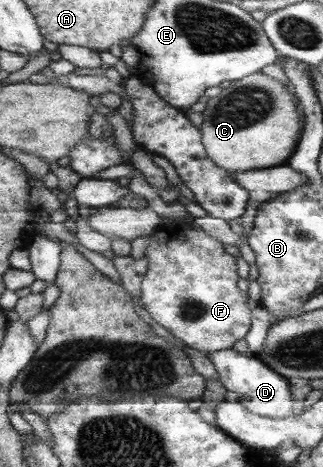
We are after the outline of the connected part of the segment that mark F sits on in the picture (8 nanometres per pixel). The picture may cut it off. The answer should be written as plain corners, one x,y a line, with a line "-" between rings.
184,220
174,221
173,223
166,224
161,228
157,228
154,233
151,233
151,235
146,235
146,236
151,236
151,243
146,248
146,259
148,261
148,270
141,282
141,298
144,303
144,306
149,311
149,315
152,317
152,319
154,319
159,325
164,327
168,332
172,333
172,335
174,335
176,338
181,340
186,346
192,347
199,351
205,351
206,353
209,353
209,351
222,351
223,349
230,349
231,347
234,347
234,345
236,345
236,341
240,341
240,339
244,339
244,337
248,335
248,331
250,331
250,325
252,325
252,310
248,308
248,303
246,302
246,294
244,294
243,291
238,289
238,279
240,279
240,277
238,276
238,265
236,265
236,258
234,258
234,256
224,251
224,247
222,246
223,244
218,242
216,238
206,234
201,228
196,228
196,226
192,224
192,222
188,223

